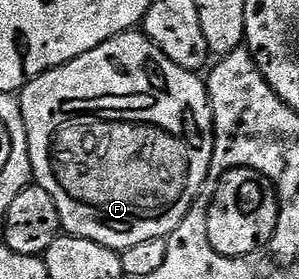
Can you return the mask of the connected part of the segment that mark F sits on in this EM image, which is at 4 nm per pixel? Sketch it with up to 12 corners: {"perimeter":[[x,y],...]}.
{"perimeter":[[141,31],[20,90],[62,230],[168,238],[209,90]]}

